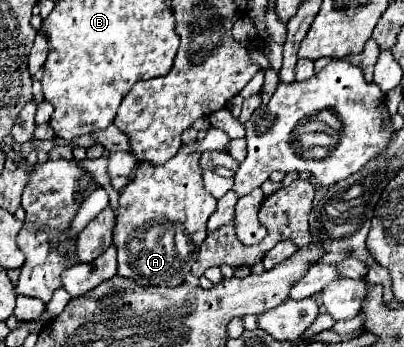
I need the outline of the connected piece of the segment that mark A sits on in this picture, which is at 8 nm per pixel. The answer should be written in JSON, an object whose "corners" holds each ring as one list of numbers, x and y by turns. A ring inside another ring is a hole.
{"corners":[[197,142,181,144,179,152,161,166,141,162,133,182,121,192,119,216,113,232,113,244,117,246,119,276,135,280,139,286,179,286,191,272,197,260,199,246,207,238,207,220,217,208,217,200,203,186,203,170,199,166,201,152]]}

